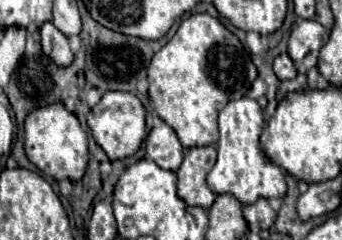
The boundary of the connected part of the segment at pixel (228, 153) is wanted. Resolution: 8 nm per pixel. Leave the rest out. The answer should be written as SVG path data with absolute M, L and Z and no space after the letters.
M253 98L231 100L219 112L219 142L217 162L207 174L207 184L213 194L231 192L241 204L253 204L259 198L283 198L287 192L285 174L279 166L271 164L259 150L259 136L263 130L263 110Z

